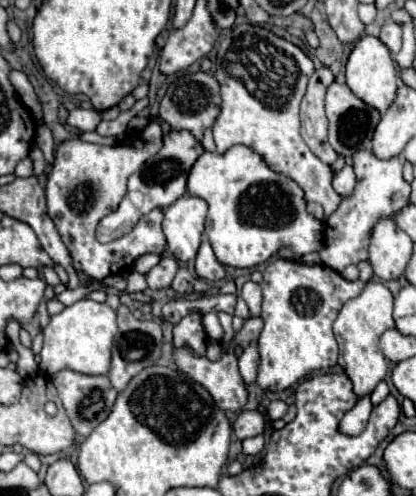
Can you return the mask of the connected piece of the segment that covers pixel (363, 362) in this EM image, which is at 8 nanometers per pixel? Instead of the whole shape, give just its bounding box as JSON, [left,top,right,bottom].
[333,281,395,397]

